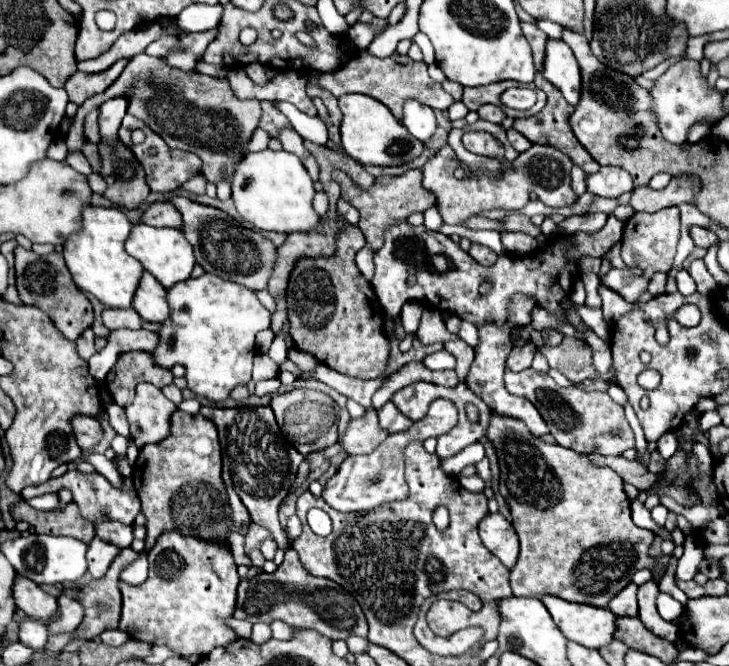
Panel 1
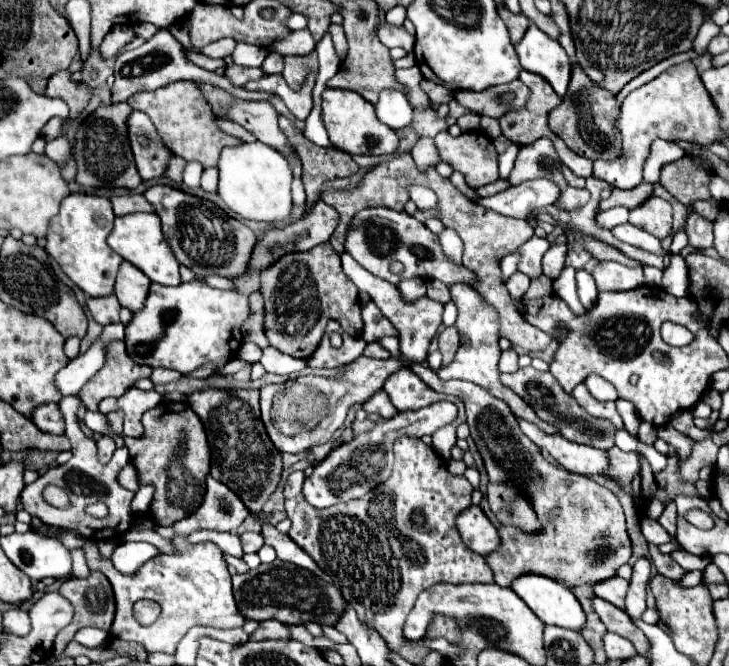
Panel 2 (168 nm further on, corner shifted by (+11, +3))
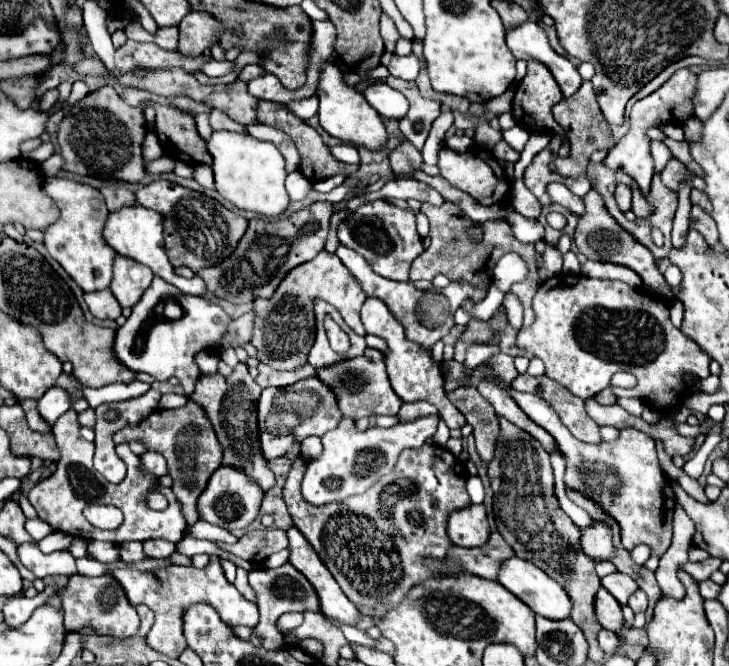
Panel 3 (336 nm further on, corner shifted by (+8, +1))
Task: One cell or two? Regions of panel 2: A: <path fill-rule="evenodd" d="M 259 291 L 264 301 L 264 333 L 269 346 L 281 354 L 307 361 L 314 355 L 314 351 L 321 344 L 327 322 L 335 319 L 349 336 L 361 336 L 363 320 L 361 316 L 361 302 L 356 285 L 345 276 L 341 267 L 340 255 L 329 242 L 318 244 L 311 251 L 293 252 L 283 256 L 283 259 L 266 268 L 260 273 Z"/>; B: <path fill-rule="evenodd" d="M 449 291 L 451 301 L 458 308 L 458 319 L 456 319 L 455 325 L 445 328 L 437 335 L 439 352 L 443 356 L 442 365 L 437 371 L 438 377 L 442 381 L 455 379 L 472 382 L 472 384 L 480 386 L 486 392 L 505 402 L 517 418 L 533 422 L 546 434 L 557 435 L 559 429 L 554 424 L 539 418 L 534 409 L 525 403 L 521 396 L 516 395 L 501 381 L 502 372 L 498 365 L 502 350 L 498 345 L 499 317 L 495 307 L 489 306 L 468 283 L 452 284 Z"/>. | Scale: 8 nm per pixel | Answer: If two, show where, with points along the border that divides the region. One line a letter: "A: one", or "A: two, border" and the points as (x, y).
A: one
B: two, border (455, 325), (460, 334), (461, 346), (451, 360), (447, 364), (442, 365)

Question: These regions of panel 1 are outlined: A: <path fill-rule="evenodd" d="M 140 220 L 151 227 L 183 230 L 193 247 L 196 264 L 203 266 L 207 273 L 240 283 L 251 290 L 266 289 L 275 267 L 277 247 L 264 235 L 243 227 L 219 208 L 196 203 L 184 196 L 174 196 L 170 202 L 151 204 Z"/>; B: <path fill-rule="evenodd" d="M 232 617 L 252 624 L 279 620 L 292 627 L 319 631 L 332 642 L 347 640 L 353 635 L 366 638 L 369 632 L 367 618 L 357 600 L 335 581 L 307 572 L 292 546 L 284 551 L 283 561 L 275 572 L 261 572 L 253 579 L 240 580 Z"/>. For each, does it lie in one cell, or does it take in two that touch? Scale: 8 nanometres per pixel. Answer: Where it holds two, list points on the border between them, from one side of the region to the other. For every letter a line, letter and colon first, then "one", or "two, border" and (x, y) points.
A: two, border (170, 201), (181, 216), (182, 229)
B: one

